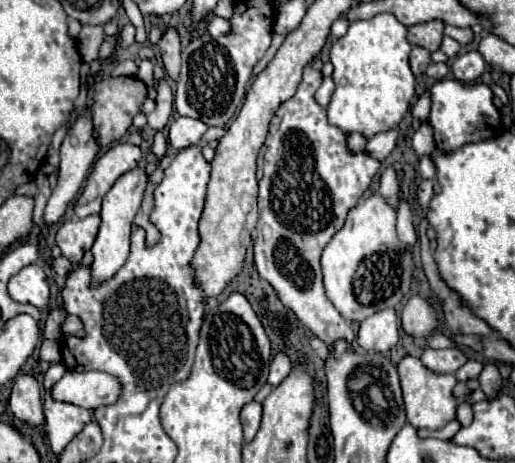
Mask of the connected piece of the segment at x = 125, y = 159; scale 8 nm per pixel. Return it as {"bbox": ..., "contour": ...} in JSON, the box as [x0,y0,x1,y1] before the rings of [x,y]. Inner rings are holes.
{"bbox":[75,143,141,217],"contour":[[[117,143],[101,159],[97,159],[93,173],[87,177],[83,193],[79,195],[79,201],[75,205],[77,217],[99,213],[101,201],[113,187],[113,183],[127,171],[133,171],[139,165],[139,161],[141,149],[129,143]]]}

